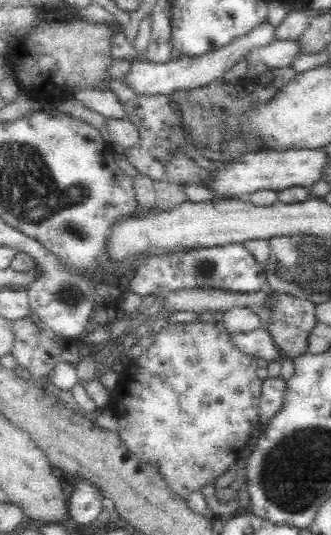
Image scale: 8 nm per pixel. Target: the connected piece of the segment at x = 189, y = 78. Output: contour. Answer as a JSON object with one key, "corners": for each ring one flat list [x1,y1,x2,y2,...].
{"corners":[[266,22,252,30,252,33,234,40,229,46,217,48,217,50,203,56,188,57,180,55,178,58,173,58,166,63,134,62,131,64,130,72,126,74,123,82,134,91,134,95,164,94,170,96,176,90,192,90,208,86,208,83,222,79,228,68,232,68,242,58,247,58,252,50,267,46,272,40,275,40,274,30,276,28]]}

